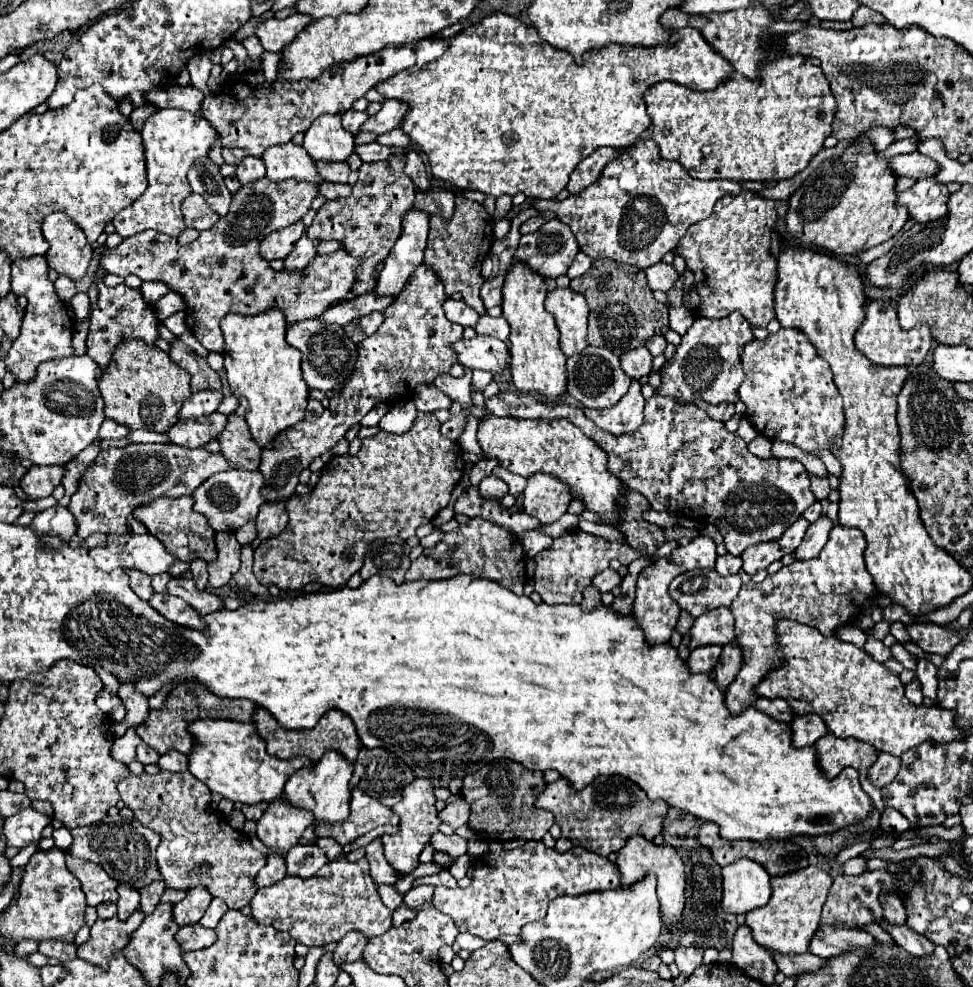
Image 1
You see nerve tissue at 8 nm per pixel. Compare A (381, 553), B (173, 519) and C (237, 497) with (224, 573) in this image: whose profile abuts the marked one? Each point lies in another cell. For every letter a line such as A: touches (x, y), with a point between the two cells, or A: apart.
A: apart
B: touches (215, 548)
C: touches (224, 532)

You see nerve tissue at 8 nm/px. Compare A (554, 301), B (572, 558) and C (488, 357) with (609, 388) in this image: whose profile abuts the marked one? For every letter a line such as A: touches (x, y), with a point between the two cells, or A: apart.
A: touches (578, 352)
B: apart
C: apart

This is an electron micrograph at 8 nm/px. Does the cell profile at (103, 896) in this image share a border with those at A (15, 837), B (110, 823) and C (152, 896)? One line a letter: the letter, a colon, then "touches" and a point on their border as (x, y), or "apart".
A: apart
B: touches (95, 864)
C: apart

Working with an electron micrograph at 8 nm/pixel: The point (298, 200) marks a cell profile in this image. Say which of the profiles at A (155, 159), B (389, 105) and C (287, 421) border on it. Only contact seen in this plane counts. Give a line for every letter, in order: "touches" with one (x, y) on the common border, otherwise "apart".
A: touches (154, 231)
B: apart
C: touches (248, 315)

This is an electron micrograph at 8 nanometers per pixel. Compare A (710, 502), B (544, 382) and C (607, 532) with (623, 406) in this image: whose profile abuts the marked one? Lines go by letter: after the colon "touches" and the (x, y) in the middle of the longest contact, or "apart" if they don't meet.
A: touches (610, 432)
B: apart
C: apart

